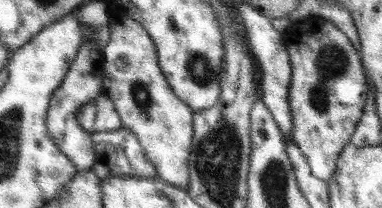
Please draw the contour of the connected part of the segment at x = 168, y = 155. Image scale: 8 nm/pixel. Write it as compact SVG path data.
M127 16L118 17L110 27L109 40L103 50L102 76L107 97L121 118L121 125L132 131L146 152L147 159L156 167L158 177L166 183L187 189L189 184L188 161L192 146L193 120L192 111L183 103L169 86L169 82L158 64L155 43L147 30L137 21Z

